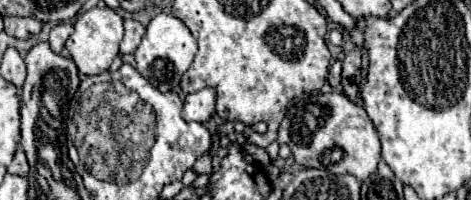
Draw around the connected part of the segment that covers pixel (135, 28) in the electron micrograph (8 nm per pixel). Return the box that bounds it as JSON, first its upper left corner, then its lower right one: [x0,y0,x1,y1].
[120,19,146,55]

